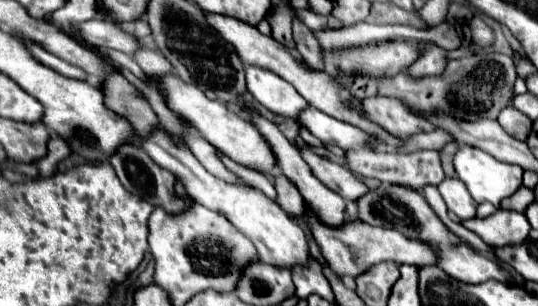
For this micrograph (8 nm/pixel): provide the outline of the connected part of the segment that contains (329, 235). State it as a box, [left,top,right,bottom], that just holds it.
[302,204,436,278]

